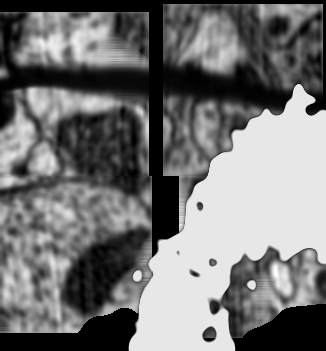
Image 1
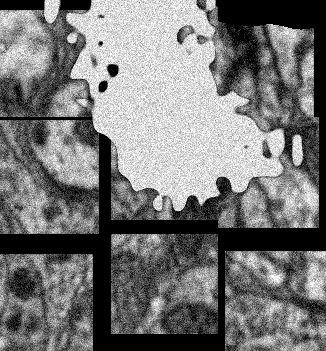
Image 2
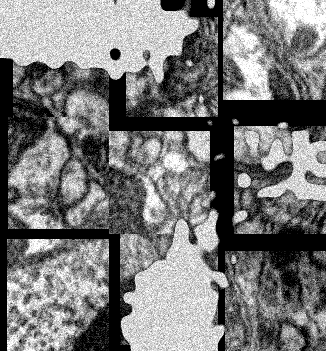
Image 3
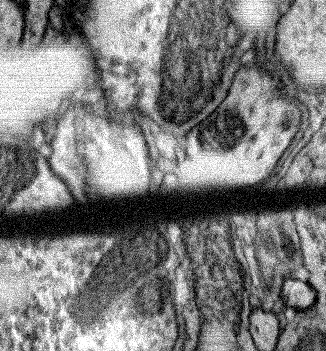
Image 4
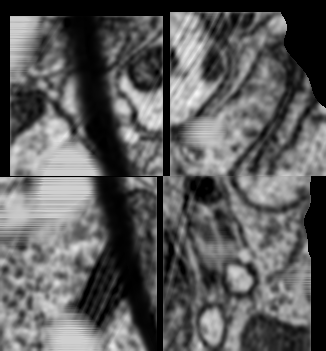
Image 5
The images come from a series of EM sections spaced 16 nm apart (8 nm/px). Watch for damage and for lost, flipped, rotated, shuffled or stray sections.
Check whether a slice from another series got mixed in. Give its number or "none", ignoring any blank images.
none

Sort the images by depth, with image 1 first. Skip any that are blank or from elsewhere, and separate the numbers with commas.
1, 3, 5, 2, 4

